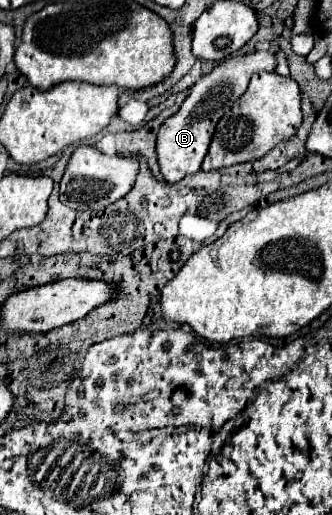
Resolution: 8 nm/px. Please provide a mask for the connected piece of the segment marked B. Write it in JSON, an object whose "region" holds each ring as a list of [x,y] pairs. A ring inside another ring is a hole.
{"region":[[[256,51],[250,55],[230,57],[226,63],[216,65],[208,75],[202,75],[202,79],[192,87],[186,101],[180,105],[178,113],[166,119],[158,133],[158,163],[164,179],[168,183],[176,183],[184,179],[186,175],[198,173],[202,159],[208,153],[208,145],[212,141],[214,129],[218,121],[232,109],[232,105],[246,93],[248,83],[254,73],[258,71],[274,71],[278,65],[276,53],[272,51]]]}

